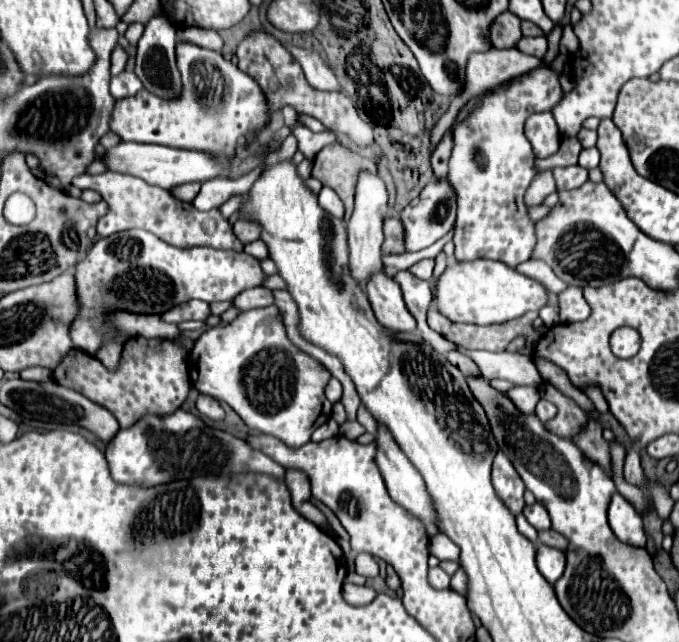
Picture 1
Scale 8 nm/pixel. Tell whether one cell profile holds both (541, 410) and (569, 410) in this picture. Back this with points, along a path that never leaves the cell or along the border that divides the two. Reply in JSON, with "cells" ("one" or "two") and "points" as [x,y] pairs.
{"cells":"two","points":[[540,398],[553,402],[558,409],[556,417],[545,423]]}

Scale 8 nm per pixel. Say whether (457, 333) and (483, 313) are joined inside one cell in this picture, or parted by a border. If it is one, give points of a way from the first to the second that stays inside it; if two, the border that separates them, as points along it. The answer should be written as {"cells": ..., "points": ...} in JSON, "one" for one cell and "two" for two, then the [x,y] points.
{"cells":"two","points":[[437,308],[452,322],[477,325],[508,323],[510,320],[520,319],[522,316],[527,315],[528,312],[539,312]]}

